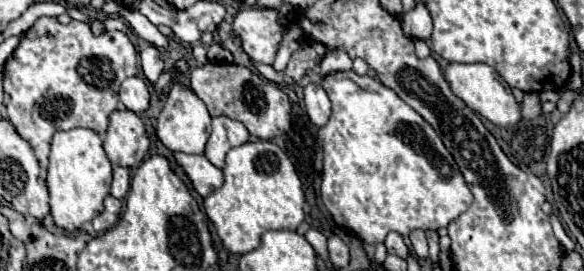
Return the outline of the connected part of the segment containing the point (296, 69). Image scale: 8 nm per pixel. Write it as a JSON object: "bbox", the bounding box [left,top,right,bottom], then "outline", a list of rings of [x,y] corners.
{"bbox":[251,41,327,85],"outline":[[[303,41],[303,45],[291,55],[287,67],[283,71],[275,71],[273,65],[257,65],[257,61],[251,61],[253,67],[269,81],[273,83],[285,83],[285,85],[293,85],[297,81],[301,81],[301,77],[309,71],[315,69],[321,61],[321,57],[327,53],[325,45],[317,43],[317,41]]]}

